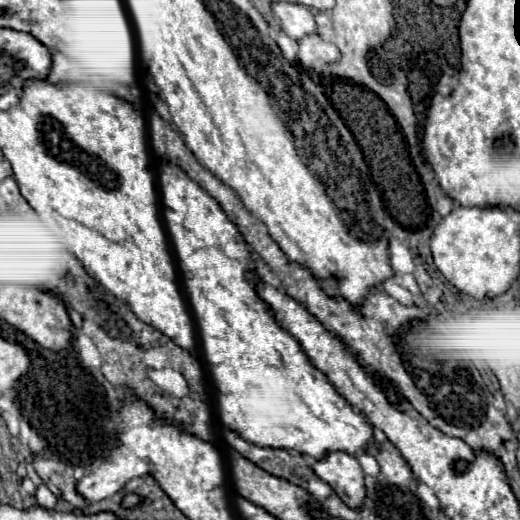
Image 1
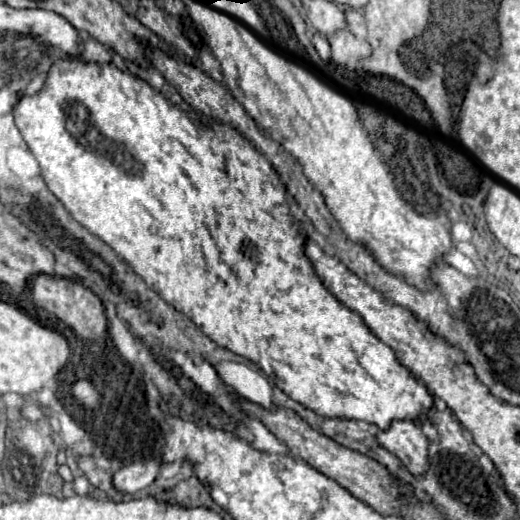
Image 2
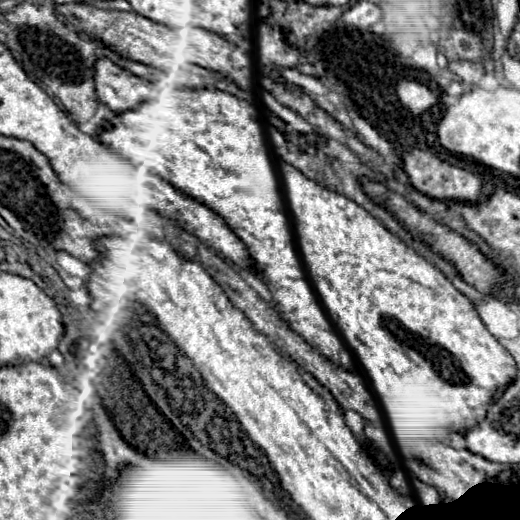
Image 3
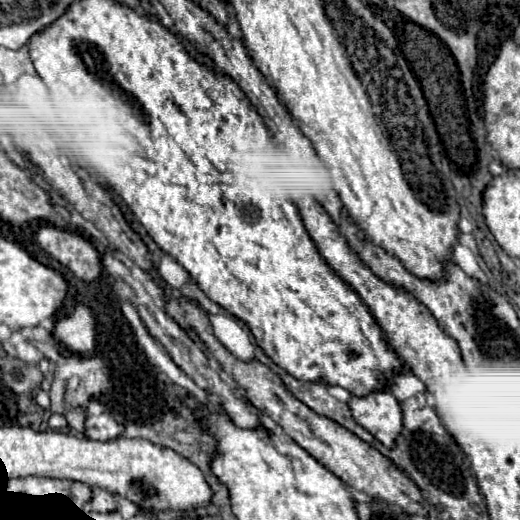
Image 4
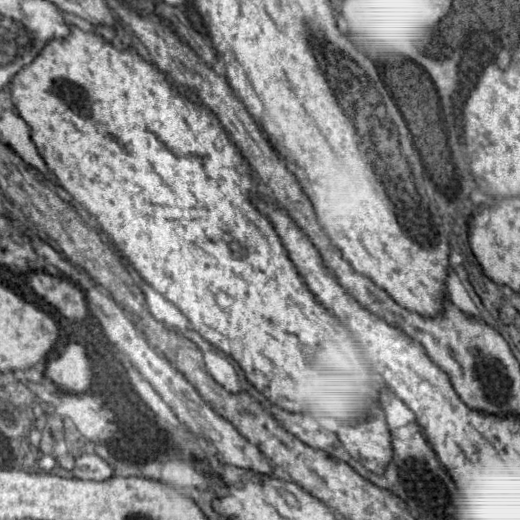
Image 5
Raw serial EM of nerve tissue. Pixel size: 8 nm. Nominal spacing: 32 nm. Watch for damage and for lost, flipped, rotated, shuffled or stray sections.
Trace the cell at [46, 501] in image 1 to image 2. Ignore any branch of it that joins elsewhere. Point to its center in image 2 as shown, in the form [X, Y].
[81, 484]

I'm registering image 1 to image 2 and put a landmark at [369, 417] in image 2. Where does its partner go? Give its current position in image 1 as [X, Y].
[300, 445]

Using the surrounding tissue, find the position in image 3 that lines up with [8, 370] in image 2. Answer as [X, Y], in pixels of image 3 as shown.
[499, 110]

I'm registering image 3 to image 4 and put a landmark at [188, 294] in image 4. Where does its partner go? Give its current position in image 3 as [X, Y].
[308, 161]

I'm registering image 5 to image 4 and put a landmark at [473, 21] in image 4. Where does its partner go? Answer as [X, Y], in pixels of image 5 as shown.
[455, 51]

